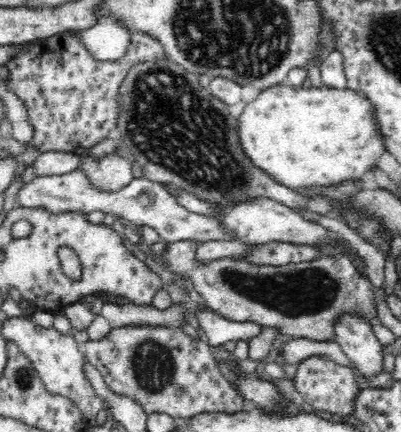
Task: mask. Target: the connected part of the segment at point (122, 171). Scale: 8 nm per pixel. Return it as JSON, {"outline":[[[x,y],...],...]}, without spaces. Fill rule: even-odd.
{"outline":[[[118,153],[110,154],[100,162],[94,162],[87,155],[82,154],[82,162],[80,162],[80,167],[84,167],[92,183],[106,191],[117,191],[126,186],[133,179],[131,166],[128,156],[122,157]]]}

